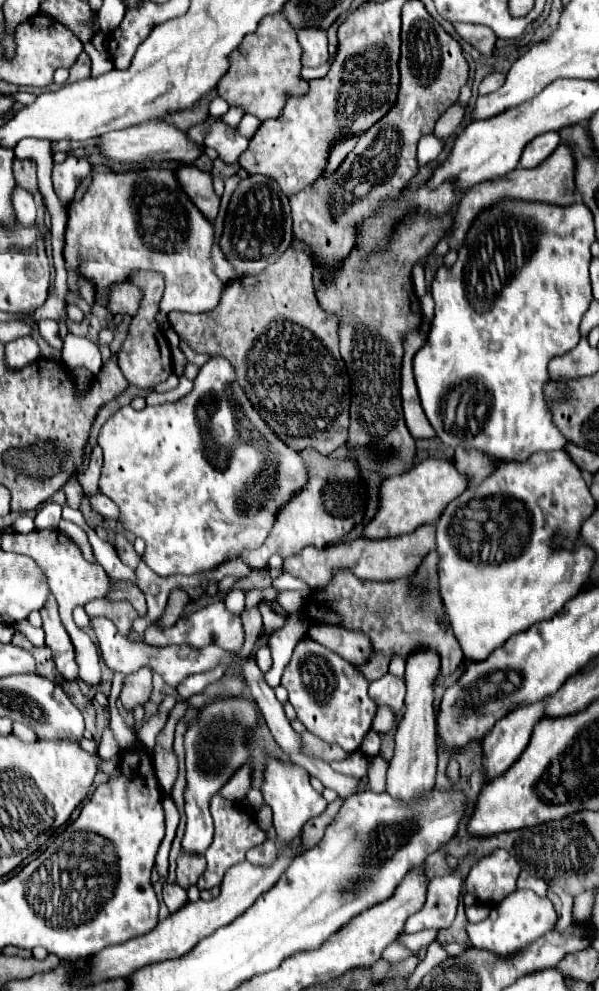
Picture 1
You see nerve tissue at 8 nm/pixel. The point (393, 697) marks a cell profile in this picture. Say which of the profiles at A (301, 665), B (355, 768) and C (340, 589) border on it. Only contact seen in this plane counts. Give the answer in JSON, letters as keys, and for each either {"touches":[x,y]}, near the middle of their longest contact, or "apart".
{"A":{"touches":[370,695]},"B":"apart","C":{"touches":[379,678]}}

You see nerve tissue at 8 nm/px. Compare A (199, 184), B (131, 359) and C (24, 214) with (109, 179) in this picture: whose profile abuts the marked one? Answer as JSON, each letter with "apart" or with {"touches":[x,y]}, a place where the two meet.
{"A":{"touches":[189,198]},"B":{"touches":[163,279]},"C":"apart"}

